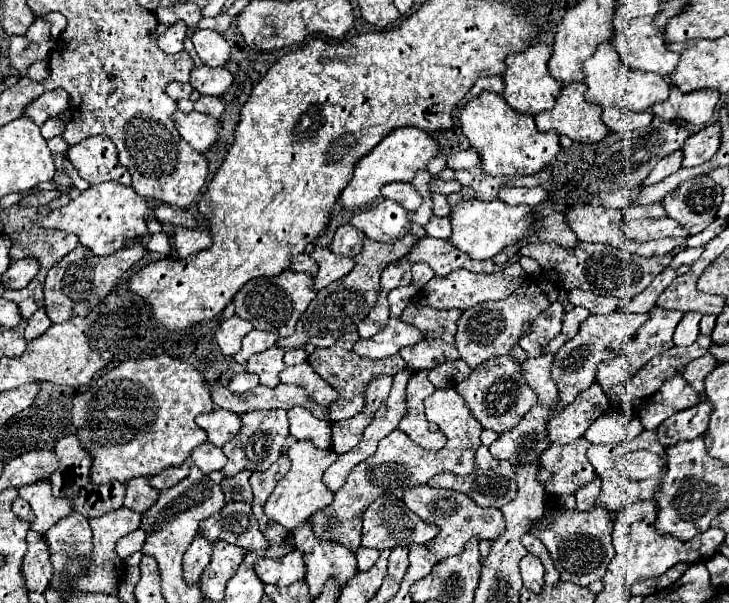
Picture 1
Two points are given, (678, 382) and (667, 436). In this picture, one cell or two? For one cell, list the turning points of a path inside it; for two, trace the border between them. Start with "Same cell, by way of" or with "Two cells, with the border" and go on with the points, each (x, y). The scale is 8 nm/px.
Two cells, with the border (656, 431), (656, 428), (666, 418), (669, 418), (676, 412), (680, 412), (680, 410), (697, 406), (701, 399)

